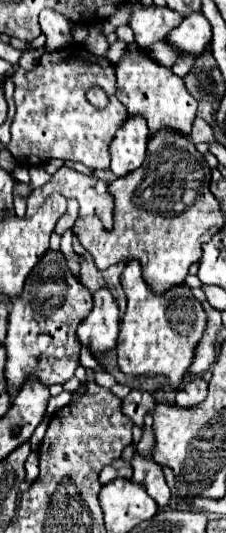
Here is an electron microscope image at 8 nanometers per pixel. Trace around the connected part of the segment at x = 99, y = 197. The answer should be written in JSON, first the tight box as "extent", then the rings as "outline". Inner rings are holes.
{"extent":[27,168,113,230],"outline":[[[61,168],[53,174],[51,182],[31,192],[27,200],[27,216],[33,216],[53,192],[59,192],[65,198],[75,198],[79,202],[81,218],[95,214],[101,218],[105,230],[113,228],[113,198],[109,196],[107,184],[103,180],[85,176],[71,168]]]}

